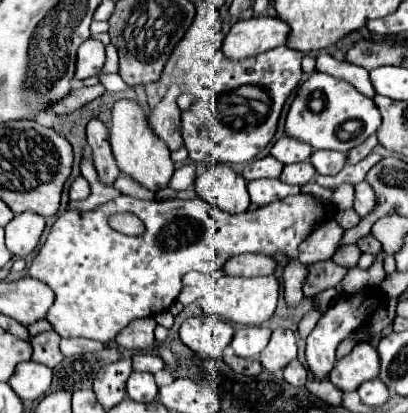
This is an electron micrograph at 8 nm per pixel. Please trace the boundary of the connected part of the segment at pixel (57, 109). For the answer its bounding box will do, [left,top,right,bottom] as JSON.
[48,83,106,115]

